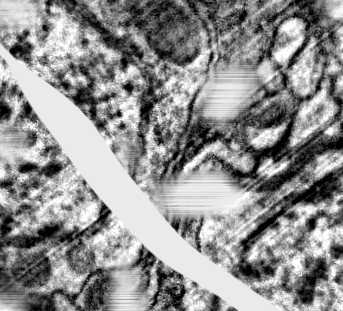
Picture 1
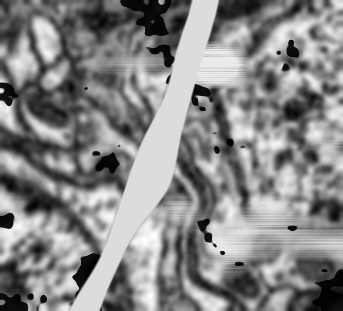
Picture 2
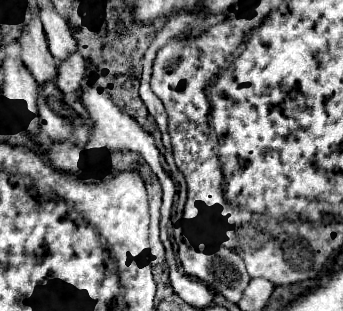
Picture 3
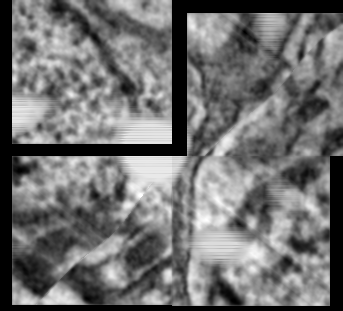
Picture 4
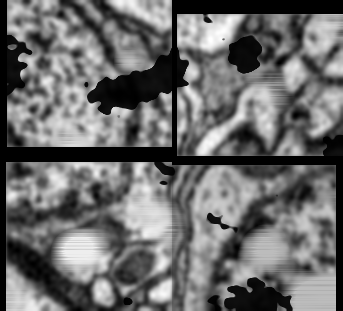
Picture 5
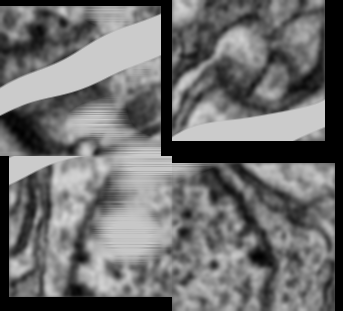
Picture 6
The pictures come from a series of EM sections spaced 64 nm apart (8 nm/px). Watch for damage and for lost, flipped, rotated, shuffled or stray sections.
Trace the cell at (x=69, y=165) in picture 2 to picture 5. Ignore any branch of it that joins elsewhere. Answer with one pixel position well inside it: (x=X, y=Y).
(x=292, y=150)

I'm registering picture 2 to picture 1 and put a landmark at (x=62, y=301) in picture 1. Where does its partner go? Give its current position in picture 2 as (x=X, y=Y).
(x=289, y=300)

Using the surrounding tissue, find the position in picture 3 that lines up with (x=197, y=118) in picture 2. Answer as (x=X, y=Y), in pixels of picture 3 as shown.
(x=185, y=114)

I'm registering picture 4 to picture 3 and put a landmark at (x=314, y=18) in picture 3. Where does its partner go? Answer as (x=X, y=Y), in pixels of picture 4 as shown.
(x=30, y=14)

